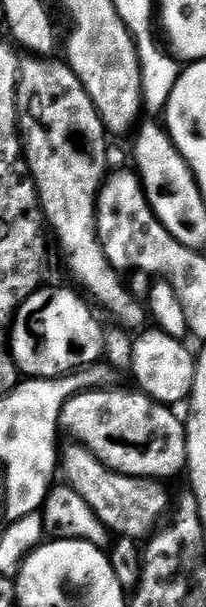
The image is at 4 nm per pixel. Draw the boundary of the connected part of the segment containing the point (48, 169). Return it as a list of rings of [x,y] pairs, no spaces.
[[[23,58],[22,81],[18,84],[18,125],[22,132],[26,163],[30,167],[30,175],[34,178],[38,190],[38,200],[42,203],[42,214],[46,216],[53,238],[54,235],[58,238],[58,247],[66,258],[67,269],[74,274],[75,281],[79,283],[77,286],[95,304],[98,302],[124,330],[138,333],[147,326],[147,308],[129,291],[123,276],[108,261],[102,243],[98,240],[98,192],[101,191],[108,175],[108,170],[106,171],[108,132],[96,113],[96,105],[92,105],[92,97],[88,97],[76,73],[65,62],[52,62],[54,61],[49,61],[47,58]]]

